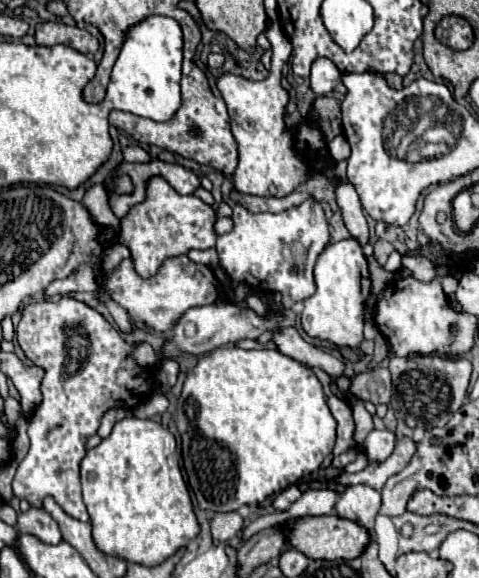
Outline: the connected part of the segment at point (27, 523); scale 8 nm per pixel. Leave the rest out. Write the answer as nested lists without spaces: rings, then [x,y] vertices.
[[[30,508],[28,512],[22,512],[16,522],[16,530],[24,534],[32,534],[38,540],[46,544],[58,544],[62,542],[62,534],[58,530],[56,520],[44,510],[44,508]]]

